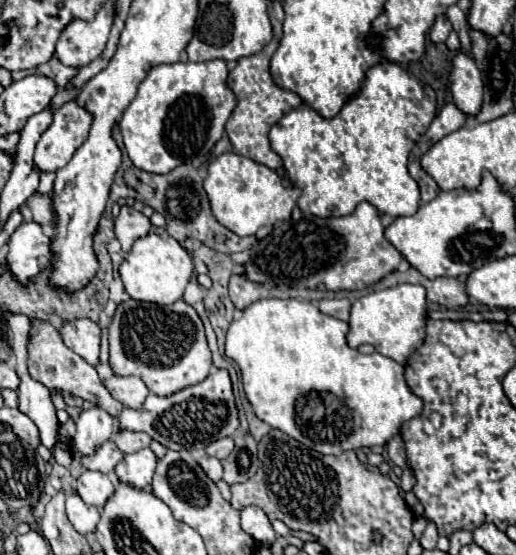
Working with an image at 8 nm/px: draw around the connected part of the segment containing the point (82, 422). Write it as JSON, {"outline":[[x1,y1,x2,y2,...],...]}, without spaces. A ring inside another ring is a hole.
{"outline":[[89,408,83,410,77,418,77,432,73,436,73,450,77,456,87,456,97,448,97,444,103,444,113,434,113,418,103,408]]}

